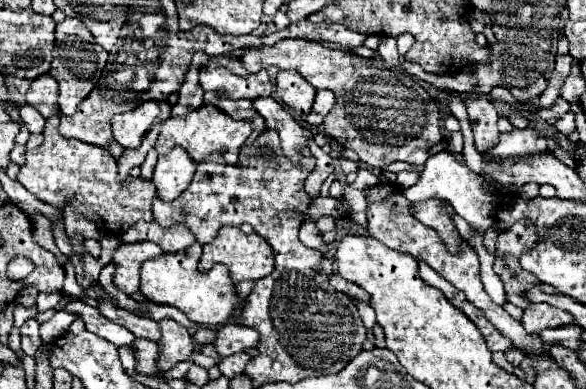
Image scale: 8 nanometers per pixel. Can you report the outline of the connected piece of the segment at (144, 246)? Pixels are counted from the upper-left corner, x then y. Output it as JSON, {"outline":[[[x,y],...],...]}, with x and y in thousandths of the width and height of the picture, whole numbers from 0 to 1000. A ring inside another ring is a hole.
{"outline":[[[237,622],[237,627],[203,627],[203,638],[193,648],[189,679],[196,684],[193,699],[193,730],[210,756],[237,751],[237,689],[247,668],[258,658],[275,658],[275,638],[258,622]]]}

